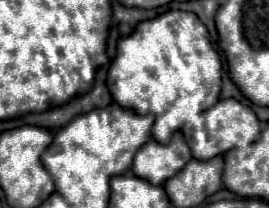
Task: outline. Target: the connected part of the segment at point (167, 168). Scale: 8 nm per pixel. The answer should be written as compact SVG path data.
M175 132L169 144L149 140L143 144L133 160L133 174L161 186L167 178L175 176L191 160L189 146L181 132Z

